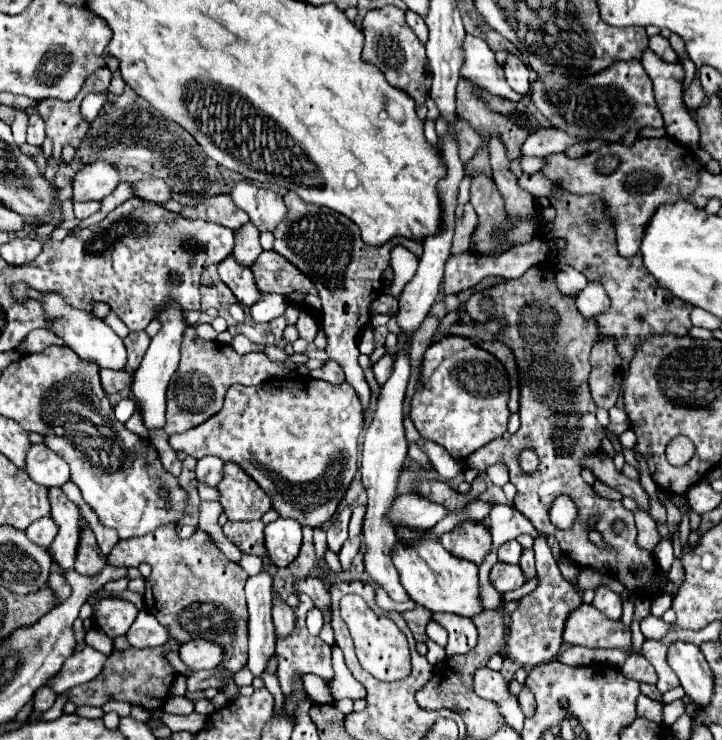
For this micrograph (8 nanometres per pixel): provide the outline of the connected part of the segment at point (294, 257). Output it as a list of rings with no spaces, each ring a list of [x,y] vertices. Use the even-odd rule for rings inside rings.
[[[288,192],[284,196],[284,204],[288,208],[286,218],[274,228],[274,246],[272,250],[278,252],[280,256],[284,256],[288,262],[292,262],[302,274],[306,274],[314,286],[318,288],[320,300],[322,300],[322,324],[324,324],[324,332],[328,336],[328,346],[326,346],[326,354],[340,362],[340,366],[344,368],[346,374],[346,382],[354,386],[356,394],[362,400],[362,406],[368,406],[370,400],[370,388],[368,382],[364,378],[364,372],[358,364],[358,348],[356,348],[356,336],[360,334],[360,328],[364,328],[370,320],[370,302],[374,300],[374,296],[378,296],[378,292],[382,292],[382,272],[390,266],[390,250],[396,246],[396,242],[388,242],[380,248],[368,248],[362,238],[360,238],[360,230],[356,228],[356,224],[352,224],[352,220],[348,220],[346,216],[332,212],[330,208],[324,206],[316,206],[316,204],[308,204],[304,200],[300,200],[300,196],[296,196],[296,192]]]

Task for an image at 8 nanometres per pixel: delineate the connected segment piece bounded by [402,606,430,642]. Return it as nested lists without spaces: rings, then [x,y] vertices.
[[[416,606],[416,610],[404,612],[402,616],[404,616],[404,620],[408,622],[408,628],[412,630],[414,638],[426,642],[426,640],[428,640],[428,636],[426,636],[426,624],[428,624],[428,616],[430,616],[430,612],[428,612],[426,608]]]

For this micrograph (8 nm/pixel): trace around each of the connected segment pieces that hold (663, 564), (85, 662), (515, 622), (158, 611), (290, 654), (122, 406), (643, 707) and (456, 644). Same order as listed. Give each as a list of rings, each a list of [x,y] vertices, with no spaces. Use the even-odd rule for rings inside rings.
[[[662,538],[662,540],[660,540],[660,544],[656,546],[654,554],[656,554],[656,560],[658,560],[660,568],[662,568],[664,572],[670,572],[670,566],[672,566],[672,562],[674,562],[674,554],[672,554],[672,542],[670,542],[668,538]]]
[[[84,646],[80,652],[74,652],[64,662],[60,672],[48,682],[48,688],[52,688],[56,694],[62,694],[78,684],[86,684],[100,674],[104,660],[106,660],[104,654],[96,652],[90,646]]]
[[[540,534],[534,540],[532,546],[534,554],[536,554],[536,570],[538,570],[538,588],[520,598],[518,608],[512,612],[512,628],[510,628],[510,640],[508,640],[508,648],[506,648],[506,656],[510,660],[514,660],[518,666],[540,666],[546,664],[548,660],[556,658],[562,646],[562,630],[564,624],[568,620],[568,616],[582,604],[580,594],[576,592],[576,588],[562,578],[558,564],[550,552],[550,546],[546,544],[546,536]]]
[[[164,524],[144,536],[120,540],[108,554],[108,564],[112,566],[127,567],[131,563],[152,566],[152,574],[146,578],[144,606],[172,632],[174,640],[202,638],[220,644],[224,650],[220,666],[188,676],[188,692],[226,684],[230,674],[238,672],[248,660],[248,608],[244,598],[248,574],[242,566],[228,562],[206,532],[196,530],[188,540],[180,540],[172,524]]]
[[[300,594],[298,598],[300,598],[300,604],[298,604],[298,608],[294,608],[296,626],[294,626],[292,634],[286,636],[286,638],[278,638],[278,640],[276,640],[278,680],[280,680],[280,686],[282,686],[282,694],[288,696],[288,698],[290,698],[292,692],[294,692],[294,680],[296,680],[298,676],[302,678],[302,676],[306,676],[306,674],[316,674],[316,676],[320,676],[322,680],[325,680],[327,685],[330,684],[330,680],[332,680],[332,676],[334,676],[332,658],[330,658],[332,648],[330,648],[328,644],[324,644],[324,642],[320,640],[320,636],[312,636],[312,634],[308,632],[308,628],[306,628],[306,612],[308,612],[310,608],[314,608],[314,604],[312,604],[312,600],[310,600],[308,596],[304,596],[304,594]]]
[[[122,400],[116,408],[114,408],[114,412],[116,412],[116,420],[118,422],[122,422],[122,424],[126,424],[128,422],[128,418],[134,414],[134,410],[136,410],[136,404],[132,404],[132,400]]]
[[[644,694],[638,696],[636,710],[638,710],[638,716],[642,716],[642,718],[646,718],[646,720],[650,720],[650,722],[662,724],[662,704],[650,700],[648,696],[644,696]]]
[[[434,614],[434,620],[448,630],[448,646],[446,646],[448,656],[466,654],[476,646],[478,632],[472,620],[464,616],[452,616],[452,614]]]

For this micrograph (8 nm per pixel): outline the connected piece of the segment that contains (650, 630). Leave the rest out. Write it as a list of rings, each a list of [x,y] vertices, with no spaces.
[[[649,615],[648,618],[644,618],[640,623],[640,629],[644,638],[652,638],[652,640],[658,640],[660,636],[666,634],[668,630],[668,624],[664,624],[662,618],[657,618],[654,615]]]

